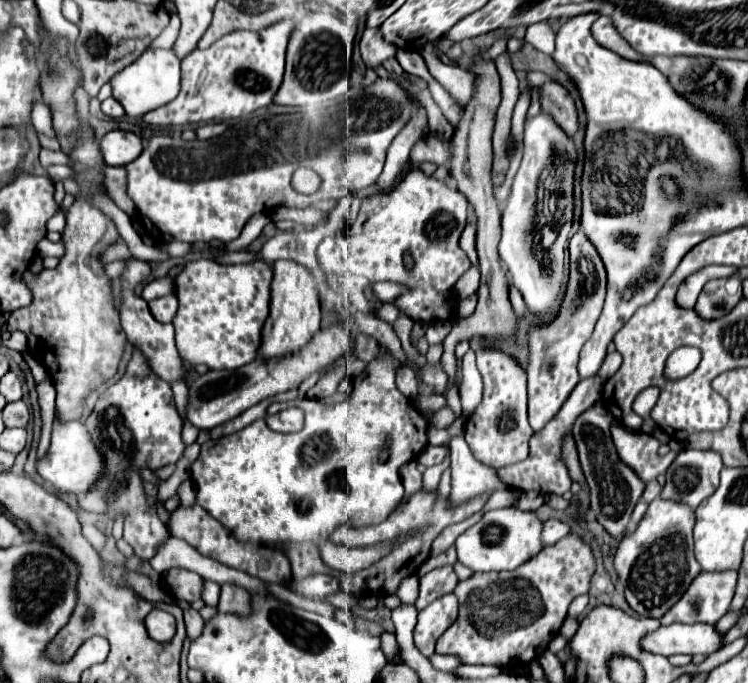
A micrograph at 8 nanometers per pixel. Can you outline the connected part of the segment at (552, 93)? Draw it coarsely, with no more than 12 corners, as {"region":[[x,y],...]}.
{"region":[[549,81],[539,87],[541,111],[567,133],[577,131],[571,95]]}

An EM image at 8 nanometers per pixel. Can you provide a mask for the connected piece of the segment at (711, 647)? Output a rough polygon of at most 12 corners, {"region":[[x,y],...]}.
{"region":[[661,625],[641,649],[671,657],[711,655],[721,635],[711,625]]}

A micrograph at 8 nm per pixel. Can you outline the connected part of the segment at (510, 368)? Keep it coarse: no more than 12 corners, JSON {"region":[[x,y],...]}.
{"region":[[479,349],[483,399],[465,423],[477,461],[527,459],[525,369]]}

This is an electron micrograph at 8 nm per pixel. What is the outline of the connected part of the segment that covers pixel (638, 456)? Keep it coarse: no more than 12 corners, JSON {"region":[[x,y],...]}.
{"region":[[615,425],[619,458],[643,481],[665,473],[677,457],[643,431]]}

